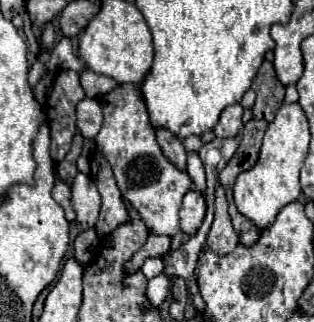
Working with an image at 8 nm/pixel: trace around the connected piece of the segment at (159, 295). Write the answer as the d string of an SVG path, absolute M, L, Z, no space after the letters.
M160 274L160 276L152 278L152 280L148 280L146 296L154 306L160 306L162 302L166 302L168 292L170 292L170 280L168 280L166 274Z

